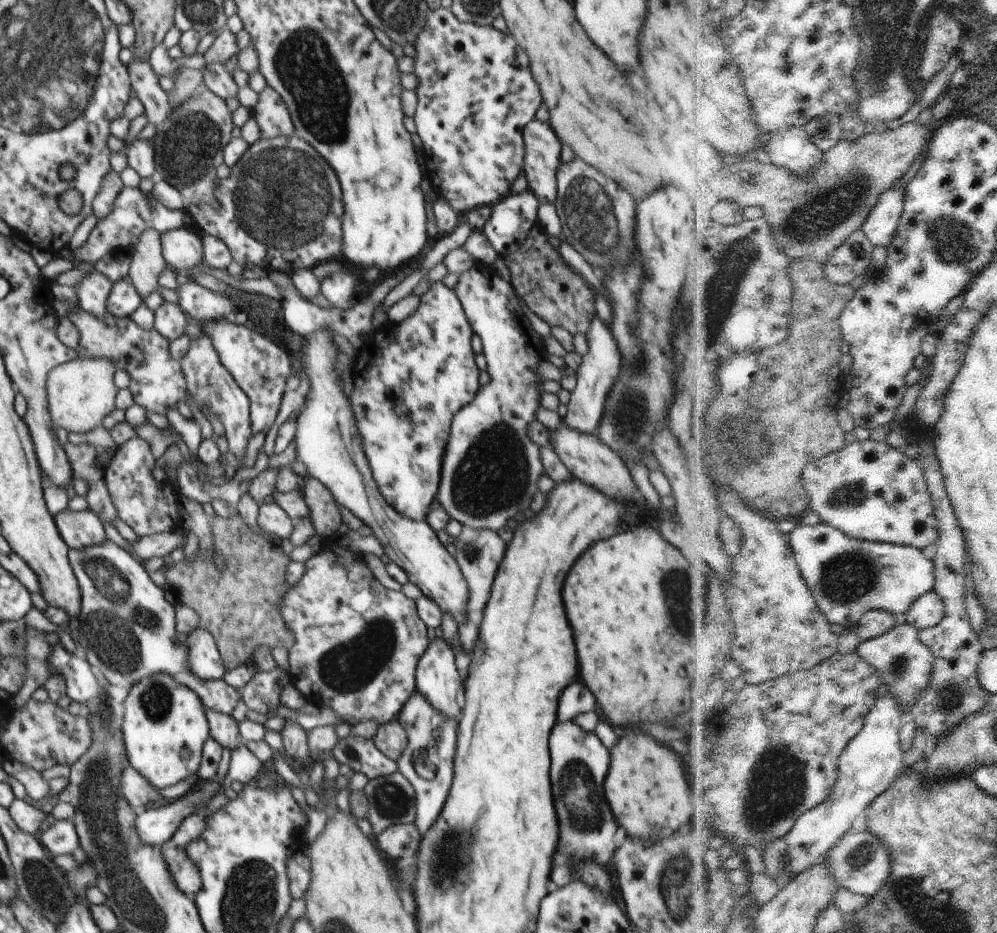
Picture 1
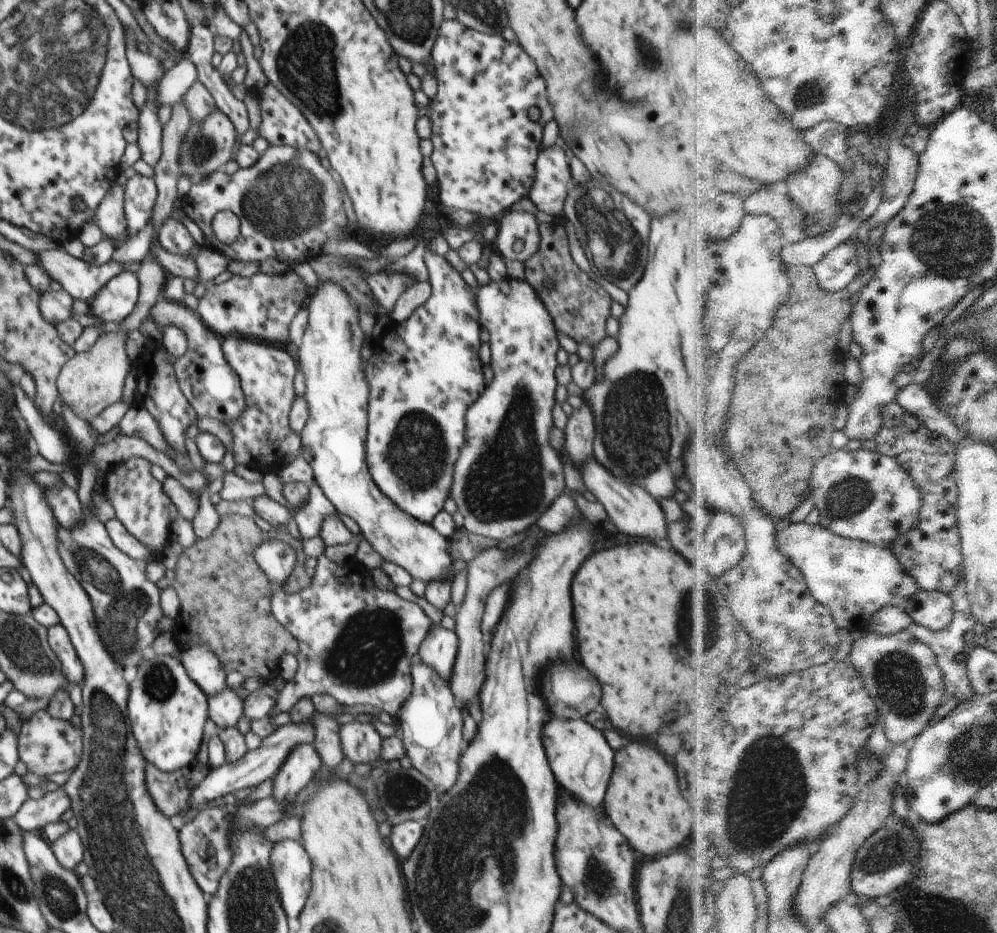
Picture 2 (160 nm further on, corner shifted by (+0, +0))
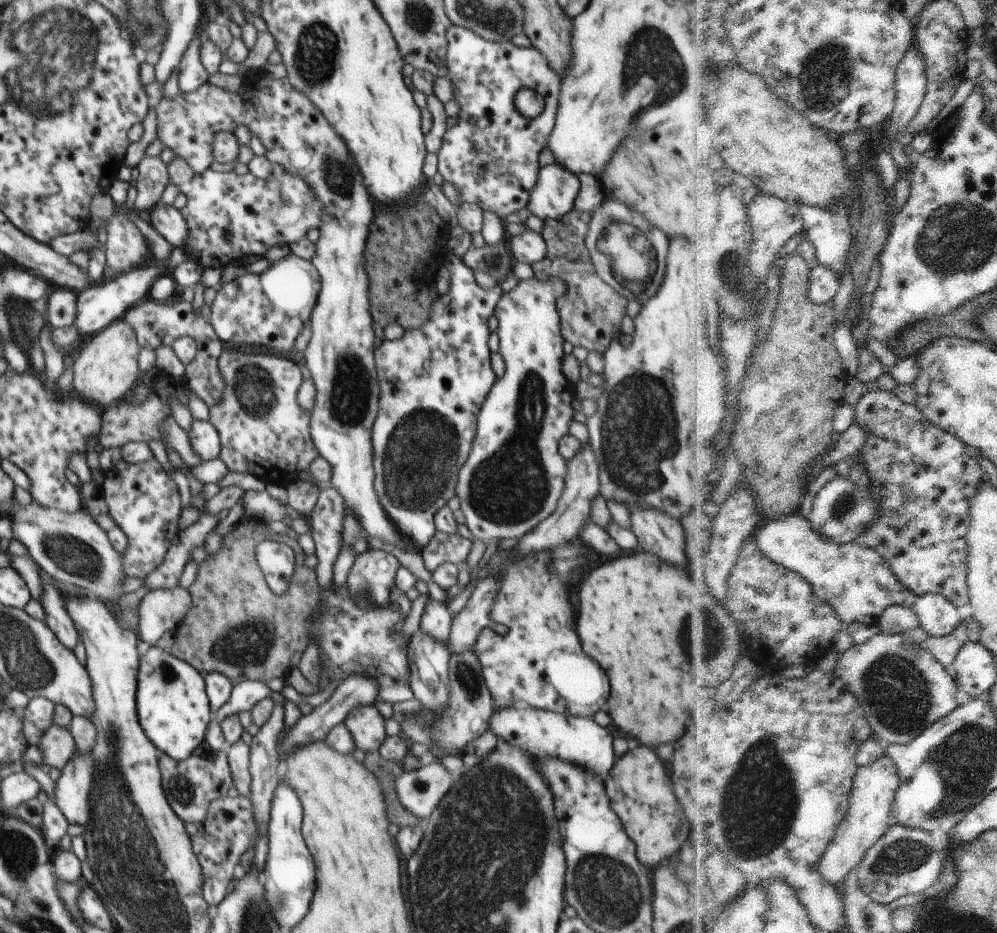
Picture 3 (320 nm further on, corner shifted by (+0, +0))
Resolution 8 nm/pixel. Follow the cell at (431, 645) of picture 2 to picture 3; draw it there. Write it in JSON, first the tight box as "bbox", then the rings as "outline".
{"bbox":[420,599,453,648],"outline":[[[430,599],[421,617],[420,630],[432,635],[449,648],[449,636],[453,616],[445,603]]]}

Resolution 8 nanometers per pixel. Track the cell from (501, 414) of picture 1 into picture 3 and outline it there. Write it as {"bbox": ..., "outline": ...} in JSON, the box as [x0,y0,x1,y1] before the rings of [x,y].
{"bbox":[456,276,574,544],"outline":[[[535,276],[530,280],[521,280],[510,292],[502,293],[497,302],[495,312],[499,327],[497,334],[499,336],[499,353],[503,356],[506,364],[506,371],[501,378],[497,378],[492,385],[490,392],[484,399],[480,412],[477,416],[476,436],[473,440],[473,445],[469,457],[465,465],[460,469],[459,481],[456,483],[456,494],[460,498],[461,510],[466,519],[466,526],[470,529],[475,539],[483,540],[486,544],[492,538],[508,538],[522,537],[532,528],[538,526],[542,520],[546,520],[556,508],[558,499],[562,494],[565,485],[565,476],[567,471],[567,462],[562,458],[559,451],[559,442],[563,436],[569,434],[570,421],[573,420],[572,400],[574,399],[573,384],[562,372],[562,360],[565,356],[562,346],[564,346],[565,338],[561,333],[561,320],[557,309],[557,298],[565,293],[566,285],[556,276],[547,276],[546,281],[540,280],[539,276]]]}

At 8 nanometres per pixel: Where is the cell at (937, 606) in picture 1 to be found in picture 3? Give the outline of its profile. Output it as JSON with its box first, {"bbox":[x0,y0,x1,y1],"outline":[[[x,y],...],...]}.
{"bbox":[913,593,965,637],"outline":[[[940,593],[921,596],[913,606],[920,613],[922,626],[935,637],[955,633],[965,621],[960,608]]]}

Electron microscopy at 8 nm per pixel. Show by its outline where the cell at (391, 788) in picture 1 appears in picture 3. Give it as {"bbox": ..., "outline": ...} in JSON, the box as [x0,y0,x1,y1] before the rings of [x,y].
{"bbox":[394,763,455,820],"outline":[[[432,763],[408,772],[395,780],[394,792],[399,801],[422,820],[430,820],[440,801],[453,788],[455,779],[445,763]]]}

